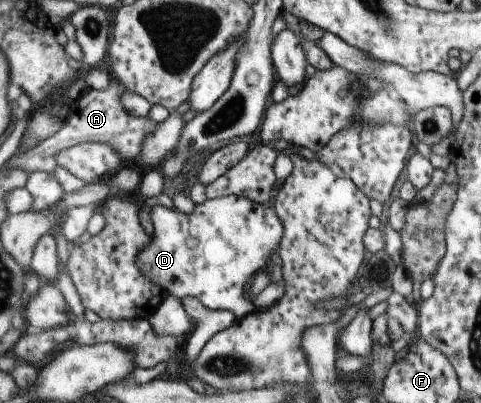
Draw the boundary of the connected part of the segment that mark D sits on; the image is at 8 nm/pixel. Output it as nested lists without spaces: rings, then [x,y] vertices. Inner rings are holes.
[[[229,195],[205,199],[200,205],[194,205],[193,212],[189,215],[180,213],[177,209],[169,210],[157,205],[153,207],[150,219],[152,235],[149,236],[148,247],[139,253],[136,264],[142,274],[147,276],[152,284],[156,284],[165,296],[174,296],[181,301],[183,297],[193,297],[203,303],[206,309],[227,309],[239,320],[253,311],[253,305],[243,297],[243,285],[251,275],[265,267],[271,253],[278,250],[282,237],[282,226],[271,206],[259,206],[246,198]]]

